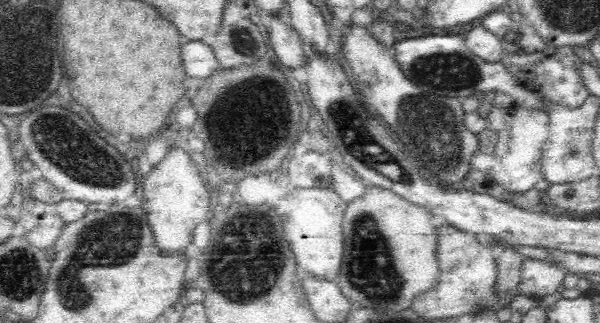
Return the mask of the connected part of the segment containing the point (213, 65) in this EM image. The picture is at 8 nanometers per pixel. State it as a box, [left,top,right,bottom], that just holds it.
[181,40,222,79]

